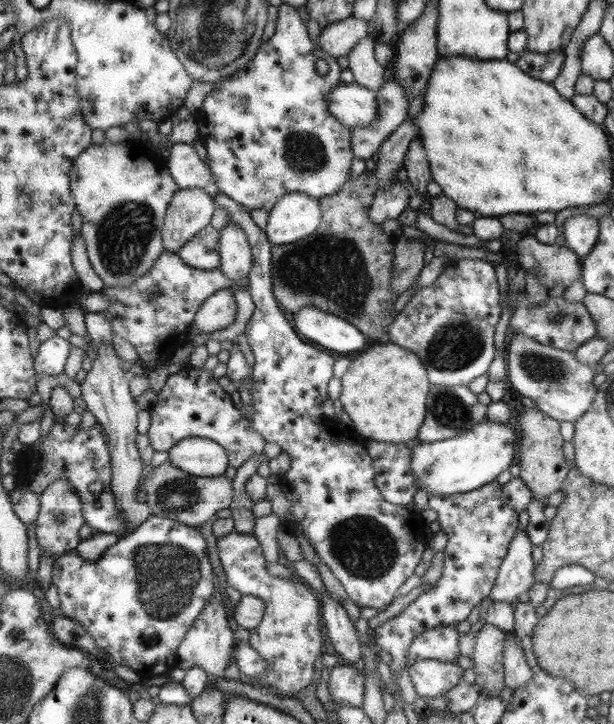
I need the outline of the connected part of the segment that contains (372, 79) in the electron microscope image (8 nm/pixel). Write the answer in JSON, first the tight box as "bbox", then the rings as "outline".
{"bbox":[347,36,388,92],"outline":[[[368,36],[361,38],[347,54],[348,69],[353,74],[353,82],[360,86],[367,87],[368,90],[376,92],[384,84],[388,77],[388,68],[384,68],[382,65],[377,65],[374,58],[374,42]]]}

